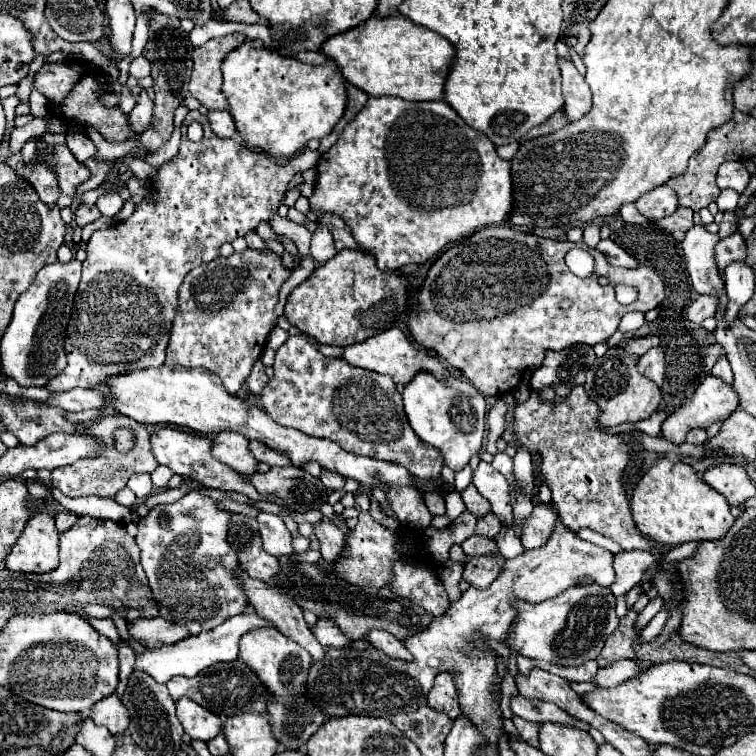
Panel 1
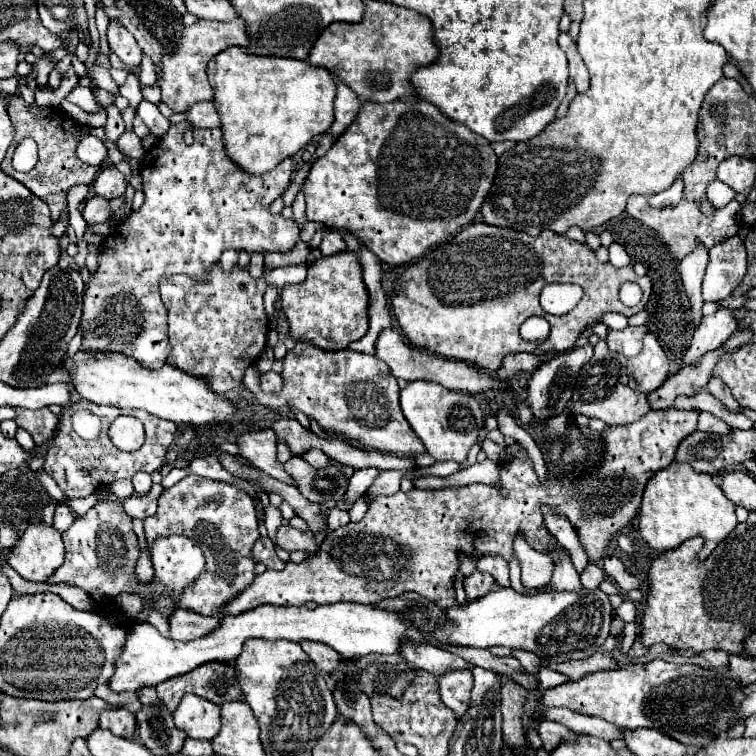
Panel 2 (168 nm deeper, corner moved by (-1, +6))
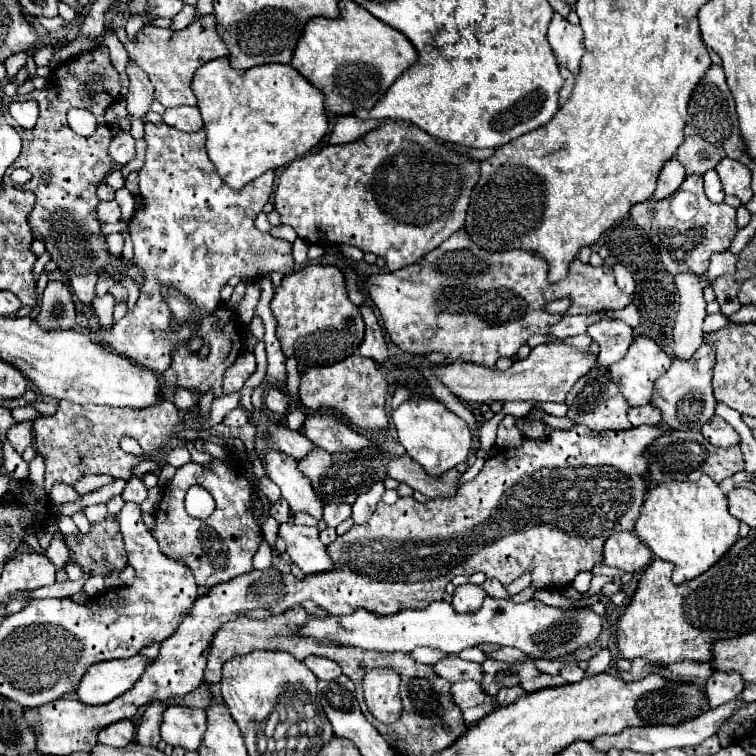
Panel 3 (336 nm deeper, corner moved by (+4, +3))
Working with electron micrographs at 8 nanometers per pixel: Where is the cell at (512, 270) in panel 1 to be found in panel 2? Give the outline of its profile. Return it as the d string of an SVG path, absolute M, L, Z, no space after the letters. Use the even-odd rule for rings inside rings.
M474 221L466 229L462 229L458 235L454 235L450 241L440 243L436 249L428 251L420 261L410 265L398 277L394 295L390 297L390 301L392 301L392 309L404 337L414 347L420 347L424 351L434 351L436 355L446 357L446 359L464 359L472 365L478 365L480 369L484 367L484 371L494 375L508 353L530 351L534 355L546 355L550 349L568 351L574 345L574 341L582 335L584 329L600 321L602 313L616 311L630 317L646 307L650 293L652 293L652 281L648 275L638 277L632 265L616 269L610 263L600 263L588 245L580 245L564 235L554 235L552 231L544 231L538 237L530 237L520 231L502 229L502 227L486 225L482 221ZM626 281L638 283L644 293L642 301L634 307L626 307L618 297L618 291ZM548 283L578 283L584 289L584 297L570 313L554 317L550 313L544 313L538 301L542 287ZM532 315L538 315L550 321L550 345L530 345L528 341L520 337L520 325Z

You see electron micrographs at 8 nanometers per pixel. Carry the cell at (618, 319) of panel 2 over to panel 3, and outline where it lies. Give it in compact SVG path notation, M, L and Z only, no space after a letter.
M595 312L589 316L563 316L561 322L557 322L551 328L551 336L553 338L569 338L575 334L583 334L583 332L587 332L587 326L591 326L599 320L613 320L613 316L603 314L603 312Z

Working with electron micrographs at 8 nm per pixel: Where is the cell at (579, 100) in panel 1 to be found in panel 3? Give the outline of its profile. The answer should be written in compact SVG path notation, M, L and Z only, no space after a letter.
M553 14L553 20L547 32L547 40L559 64L565 66L573 76L579 76L579 62L581 62L581 56L585 54L583 30L579 26L569 24L559 14Z

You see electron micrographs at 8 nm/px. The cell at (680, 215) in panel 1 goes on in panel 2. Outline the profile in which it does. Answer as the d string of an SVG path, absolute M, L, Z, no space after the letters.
M632 195L628 199L628 205L626 205L626 213L630 217L642 221L646 227L654 229L662 237L664 245L668 247L668 251L674 255L676 261L680 261L690 251L694 251L694 247L698 243L704 243L704 247L710 249L716 243L722 243L724 239L734 237L738 233L738 229L742 227L742 213L740 213L740 209L742 209L742 205L738 201L730 201L726 207L714 209L712 215L706 215L706 213L700 211L700 203L688 201L688 199L682 199L676 207L654 209L654 207L648 205L646 197L642 197L642 195Z

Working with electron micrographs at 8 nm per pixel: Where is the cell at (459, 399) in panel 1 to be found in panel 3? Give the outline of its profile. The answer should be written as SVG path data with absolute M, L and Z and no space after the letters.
M415 396L403 402L397 410L393 410L391 418L397 428L399 442L403 444L407 454L425 468L427 474L439 476L445 470L465 462L471 452L473 436L467 428L467 422L461 420L457 414L449 412L437 398Z

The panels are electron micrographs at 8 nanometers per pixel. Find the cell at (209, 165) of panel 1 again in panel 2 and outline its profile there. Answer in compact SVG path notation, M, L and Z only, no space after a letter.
M186 123L170 125L168 133L160 137L148 151L142 163L142 181L146 201L140 211L132 211L130 217L122 223L122 233L108 235L100 257L98 271L90 275L90 285L84 293L84 343L82 349L88 351L118 351L128 357L134 357L148 369L160 369L168 355L168 331L166 331L166 307L160 299L158 279L164 275L184 273L192 279L206 279L214 265L218 265L220 255L226 249L254 253L288 253L300 241L300 227L290 219L282 219L280 215L272 215L268 211L270 203L278 199L292 181L292 159L284 159L272 171L264 175L250 175L236 167L222 145L220 129L194 129L194 143L186 145L184 141Z

